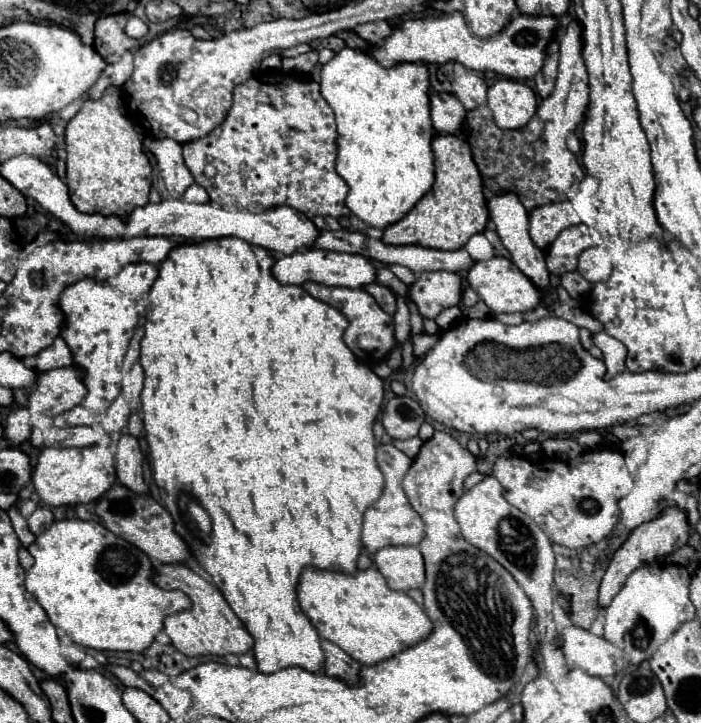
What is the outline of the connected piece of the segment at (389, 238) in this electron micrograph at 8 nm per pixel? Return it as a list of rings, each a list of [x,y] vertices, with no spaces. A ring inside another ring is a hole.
[[[439,134],[433,140],[435,154],[435,184],[415,208],[399,222],[383,230],[385,244],[417,244],[437,250],[461,250],[473,234],[485,230],[489,220],[483,182],[465,138],[455,134]]]

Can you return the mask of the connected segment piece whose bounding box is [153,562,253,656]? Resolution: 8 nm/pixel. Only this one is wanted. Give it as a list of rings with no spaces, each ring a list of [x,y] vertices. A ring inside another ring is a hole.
[[[161,564],[153,570],[153,582],[163,590],[181,590],[189,596],[191,608],[181,610],[165,618],[165,634],[171,638],[171,644],[185,656],[205,656],[205,654],[245,654],[253,646],[253,638],[247,632],[245,624],[235,616],[223,594],[203,576],[195,574],[187,564]]]

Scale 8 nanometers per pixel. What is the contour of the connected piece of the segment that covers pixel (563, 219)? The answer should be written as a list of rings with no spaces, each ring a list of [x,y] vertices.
[[[555,202],[539,206],[531,212],[531,226],[529,234],[537,248],[547,250],[553,240],[559,236],[561,230],[579,224],[581,218],[575,214],[571,202]]]

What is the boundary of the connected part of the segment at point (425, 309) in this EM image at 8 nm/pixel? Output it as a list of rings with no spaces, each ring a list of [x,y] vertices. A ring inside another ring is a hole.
[[[383,266],[377,268],[377,280],[411,300],[423,318],[437,318],[443,310],[461,300],[461,278],[455,272],[421,272],[413,286],[405,286],[387,266]]]

